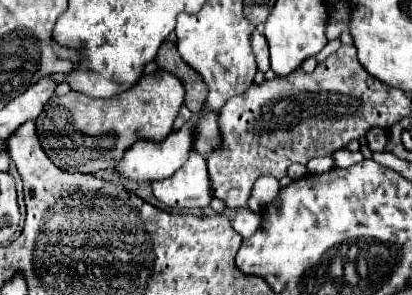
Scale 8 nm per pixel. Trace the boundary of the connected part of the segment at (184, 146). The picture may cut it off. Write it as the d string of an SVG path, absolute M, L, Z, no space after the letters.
M193 114L193 118L179 130L179 132L171 132L167 136L167 140L155 144L155 142L137 142L129 148L129 152L125 152L125 158L119 162L117 172L133 182L155 182L161 178L169 178L175 170L179 170L185 162L185 158L189 158L189 152L193 150L193 134L191 128L197 124L197 118L201 114Z

